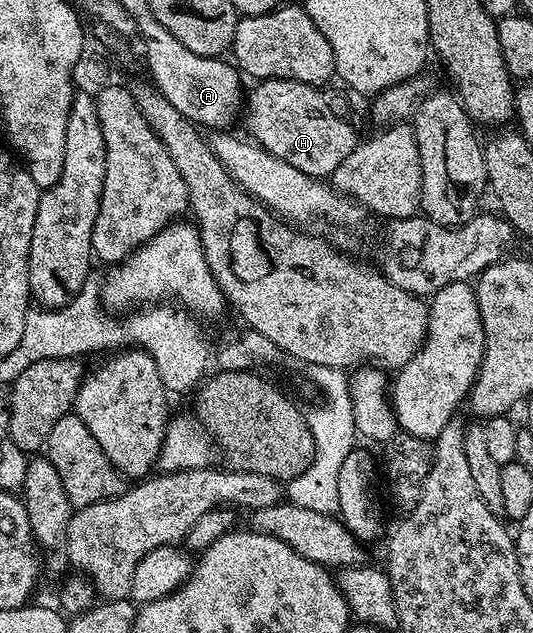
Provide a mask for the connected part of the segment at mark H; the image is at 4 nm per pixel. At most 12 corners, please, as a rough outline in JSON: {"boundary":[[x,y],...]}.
{"boundary":[[263,79],[246,136],[330,178],[361,143],[326,88]]}

